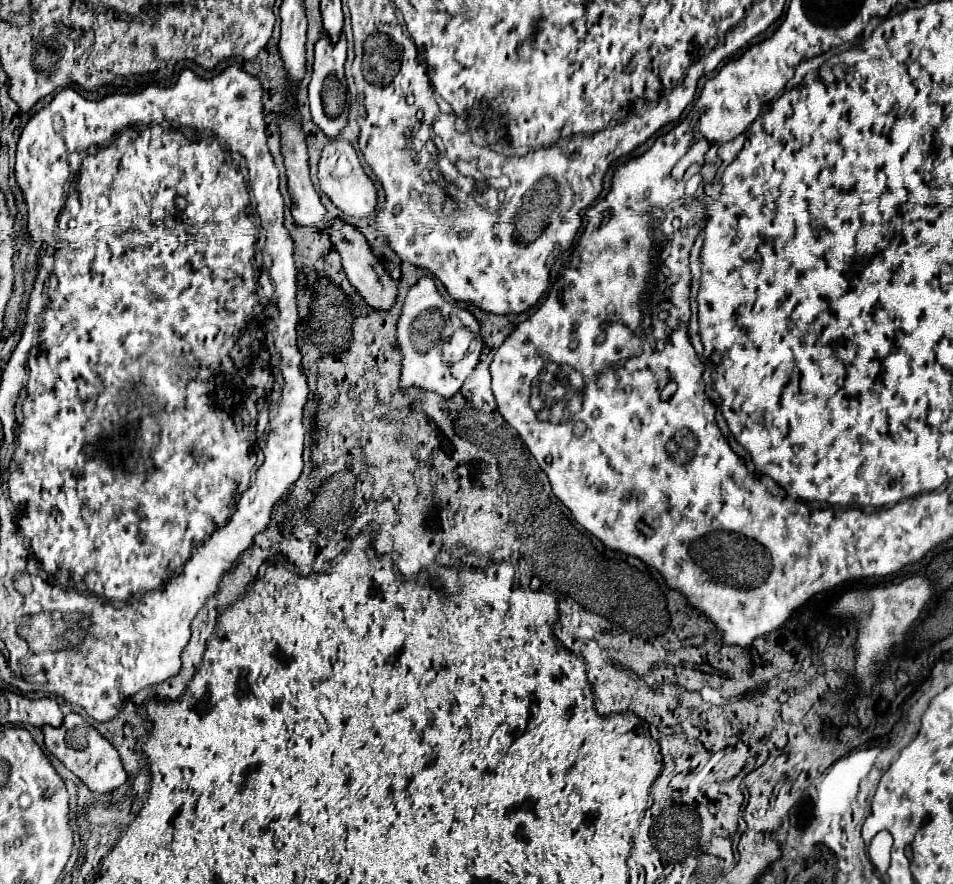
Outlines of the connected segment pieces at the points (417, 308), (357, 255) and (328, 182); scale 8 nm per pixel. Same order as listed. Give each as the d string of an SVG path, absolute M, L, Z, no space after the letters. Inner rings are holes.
M420 278L418 284L408 290L396 324L396 348L402 354L402 390L422 388L438 392L444 398L454 396L478 364L482 346L484 340L478 320L468 310L446 302L438 294L432 278Z
M338 216L328 222L328 234L330 234L330 240L332 240L332 244L336 246L338 254L342 256L342 266L344 266L344 272L346 272L350 284L364 296L364 300L366 300L370 306L374 306L374 308L378 308L378 310L388 310L388 308L394 304L394 298L396 298L396 284L394 284L394 280L386 274L386 270L384 270L384 266L380 264L380 260L372 254L372 250L370 250L366 238L358 232L356 226L352 226L352 224L340 220Z
M344 136L328 140L328 144L322 148L318 162L318 180L320 188L330 196L330 200L342 210L346 218L364 218L376 212L376 200L378 200L376 188L372 180L364 174L354 146Z

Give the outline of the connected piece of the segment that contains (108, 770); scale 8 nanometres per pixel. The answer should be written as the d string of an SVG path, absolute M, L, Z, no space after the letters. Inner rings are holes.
M70 712L70 714L66 714L62 726L58 726L58 728L46 726L42 730L44 730L48 752L52 752L56 758L60 758L64 762L64 766L70 772L74 772L94 792L100 792L100 794L112 792L114 788L122 786L128 780L118 750L80 714Z

